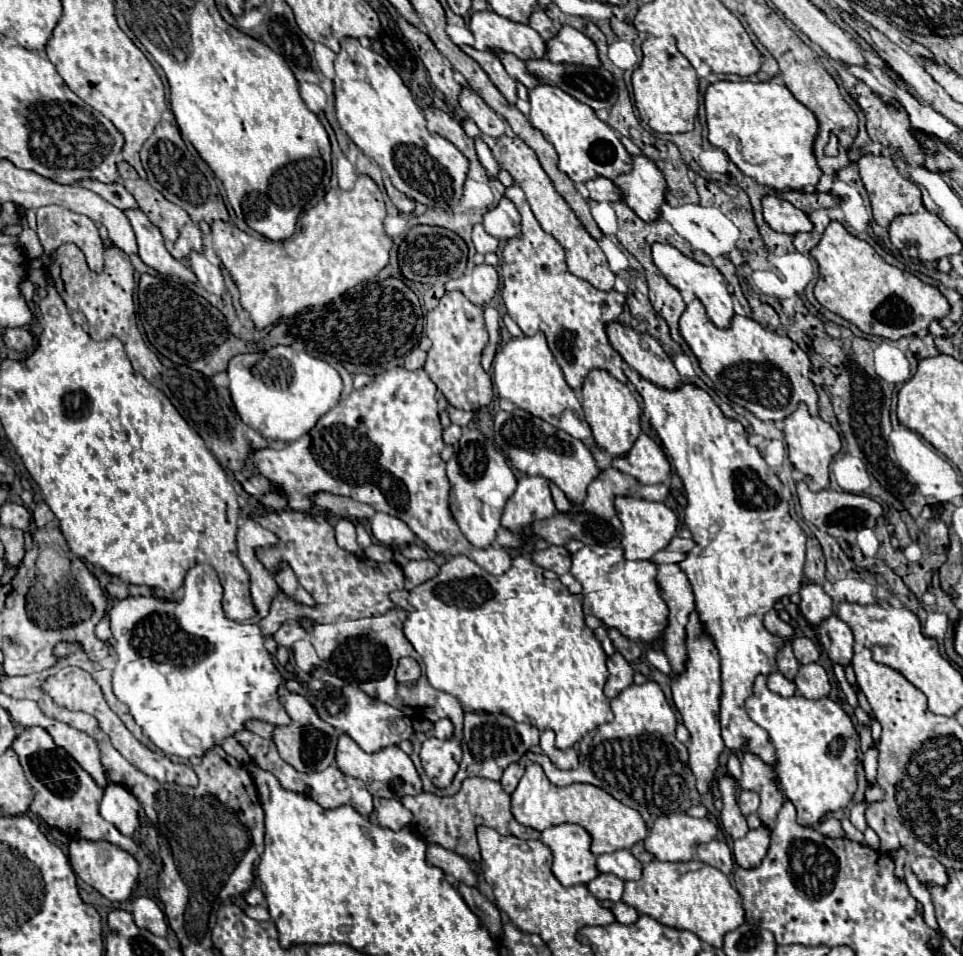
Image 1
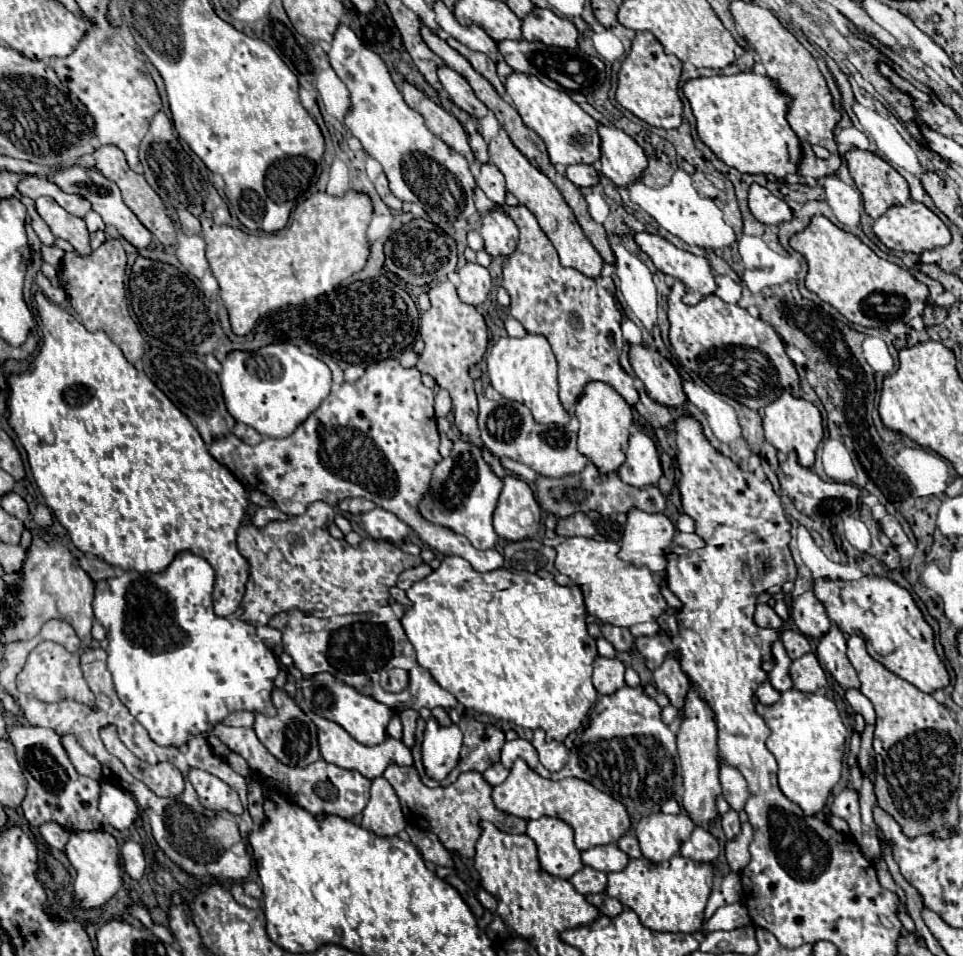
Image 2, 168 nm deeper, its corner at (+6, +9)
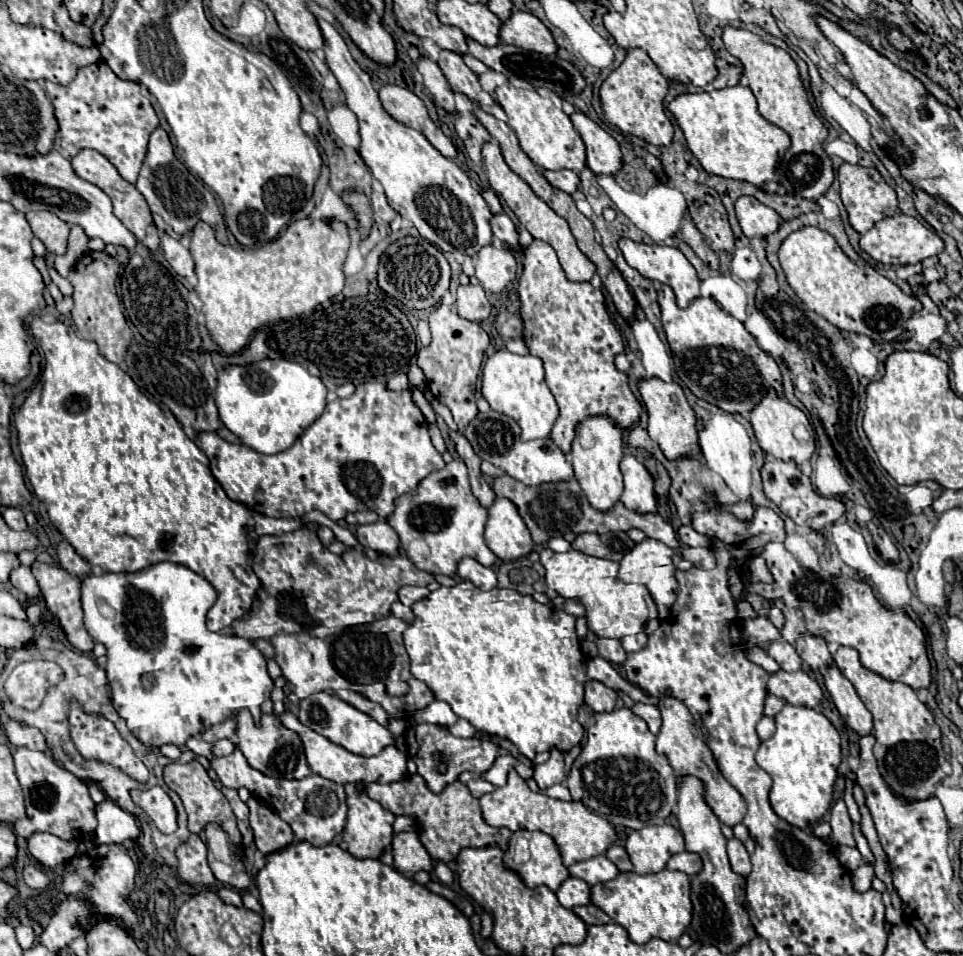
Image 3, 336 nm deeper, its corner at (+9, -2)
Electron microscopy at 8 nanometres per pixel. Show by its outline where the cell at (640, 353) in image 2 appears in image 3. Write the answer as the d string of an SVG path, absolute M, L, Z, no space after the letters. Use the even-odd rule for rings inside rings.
M650 378L650 380L640 380L640 394L648 410L648 432L650 438L660 446L664 456L668 460L682 460L682 458L698 458L700 448L698 448L698 430L696 430L696 414L690 408L684 390L670 382L666 384L664 380Z

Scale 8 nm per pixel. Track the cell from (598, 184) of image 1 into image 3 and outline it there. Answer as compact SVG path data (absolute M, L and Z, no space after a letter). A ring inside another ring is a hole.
M542 170L542 176L556 188L572 194L578 190L578 184L580 184L580 178L576 172L572 170L556 170L556 172L548 172L548 170Z

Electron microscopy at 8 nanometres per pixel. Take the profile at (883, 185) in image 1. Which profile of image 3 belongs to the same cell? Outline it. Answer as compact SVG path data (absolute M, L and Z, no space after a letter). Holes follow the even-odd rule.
M842 164L838 170L838 182L840 182L840 198L848 212L848 222L858 234L864 234L878 220L882 220L886 216L894 216L898 212L896 192L886 184L886 180L880 176L880 172L876 168Z

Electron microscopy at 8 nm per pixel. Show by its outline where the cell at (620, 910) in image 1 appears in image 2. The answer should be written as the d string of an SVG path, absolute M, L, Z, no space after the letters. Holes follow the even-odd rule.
M597 893L597 895L587 895L587 901L593 903L601 915L607 917L617 917L623 911L623 905L619 899L607 895L607 893Z

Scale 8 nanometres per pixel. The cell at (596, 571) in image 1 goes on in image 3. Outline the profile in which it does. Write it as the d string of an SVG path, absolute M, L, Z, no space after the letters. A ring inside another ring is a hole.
M550 548L540 550L540 564L546 568L546 586L562 598L576 598L586 608L588 628L598 638L624 638L644 630L646 622L658 618L656 604L642 584L624 584L618 580L618 562L594 558L578 550L556 554Z

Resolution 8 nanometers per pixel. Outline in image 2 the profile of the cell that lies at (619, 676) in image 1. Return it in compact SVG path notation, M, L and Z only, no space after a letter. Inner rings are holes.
M597 657L593 661L593 685L601 695L615 693L625 685L625 665L619 659Z

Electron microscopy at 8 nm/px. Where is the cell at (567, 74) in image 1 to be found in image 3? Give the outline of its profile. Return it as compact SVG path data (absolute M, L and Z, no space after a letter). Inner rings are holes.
M468 38L468 52L478 58L480 62L484 62L488 68L502 72L504 76L508 76L510 80L520 80L526 82L530 86L546 86L548 90L552 90L554 94L558 94L560 98L574 98L578 92L584 90L584 78L582 74L574 68L574 64L558 58L558 56L544 56L544 54L536 54L536 52L528 52L510 44L498 44L498 46L482 46L478 42L474 42L472 38Z

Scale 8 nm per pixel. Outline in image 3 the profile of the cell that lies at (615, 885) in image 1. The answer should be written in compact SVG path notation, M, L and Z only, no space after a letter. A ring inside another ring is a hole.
M568 878L556 890L556 898L564 908L584 906L590 902L590 886L580 878Z

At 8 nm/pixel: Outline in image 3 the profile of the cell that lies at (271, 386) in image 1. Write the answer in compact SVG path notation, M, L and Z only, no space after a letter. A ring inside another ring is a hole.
M260 360L248 366L228 366L218 376L216 406L224 426L260 454L288 450L294 440L322 414L326 386L298 362Z

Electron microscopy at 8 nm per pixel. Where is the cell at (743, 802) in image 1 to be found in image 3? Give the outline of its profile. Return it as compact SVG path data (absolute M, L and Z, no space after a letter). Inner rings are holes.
M660 698L658 704L660 712L662 712L662 728L656 740L656 752L660 752L668 764L672 766L676 780L684 778L684 776L696 776L702 780L704 784L704 800L706 804L712 808L712 812L716 814L716 818L726 824L726 826L736 826L742 822L744 814L746 814L746 802L740 796L740 792L736 792L736 788L722 776L712 750L708 748L708 744L704 744L704 734L700 732L696 720L692 720L692 714L688 712L688 708L676 700L676 698Z

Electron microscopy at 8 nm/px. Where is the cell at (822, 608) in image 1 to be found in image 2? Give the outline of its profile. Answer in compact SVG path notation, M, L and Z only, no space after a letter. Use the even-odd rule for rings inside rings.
M805 591L793 599L791 617L803 635L819 639L831 625L823 603L815 597L813 591Z

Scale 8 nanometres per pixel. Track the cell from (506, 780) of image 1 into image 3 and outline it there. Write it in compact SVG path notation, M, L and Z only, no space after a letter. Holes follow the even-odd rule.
M462 772L458 776L458 780L470 788L470 794L474 798L480 798L480 796L484 796L484 794L488 794L488 792L494 790L494 786L490 782L482 780L478 774L472 774L472 772Z

